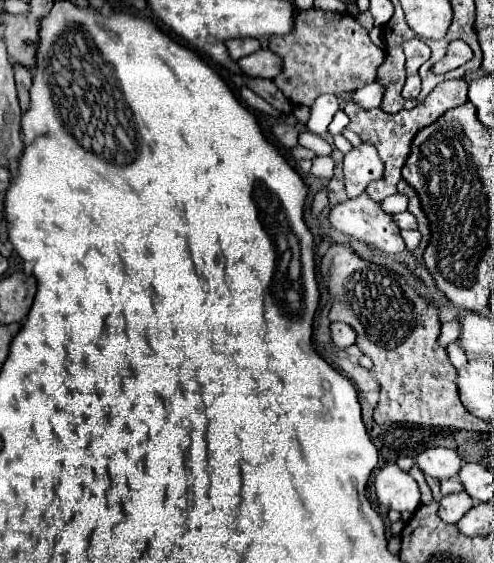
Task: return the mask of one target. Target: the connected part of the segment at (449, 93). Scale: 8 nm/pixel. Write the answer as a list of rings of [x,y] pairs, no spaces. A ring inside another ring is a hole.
[[[446,80],[446,82],[440,82],[430,94],[428,98],[418,104],[416,108],[412,110],[402,110],[398,114],[386,114],[382,112],[380,108],[372,108],[372,110],[364,110],[364,108],[358,108],[358,104],[354,104],[352,100],[348,100],[348,104],[344,106],[344,112],[348,114],[350,118],[350,124],[348,128],[354,130],[364,142],[376,146],[382,162],[384,162],[384,176],[382,180],[376,180],[374,184],[368,184],[368,194],[372,200],[376,202],[382,202],[384,198],[396,194],[396,184],[400,182],[400,170],[402,170],[402,164],[406,162],[408,154],[410,154],[410,144],[414,140],[414,136],[430,126],[432,122],[436,122],[446,110],[450,108],[456,108],[460,104],[464,104],[468,100],[468,92],[466,92],[466,82],[464,80]]]

